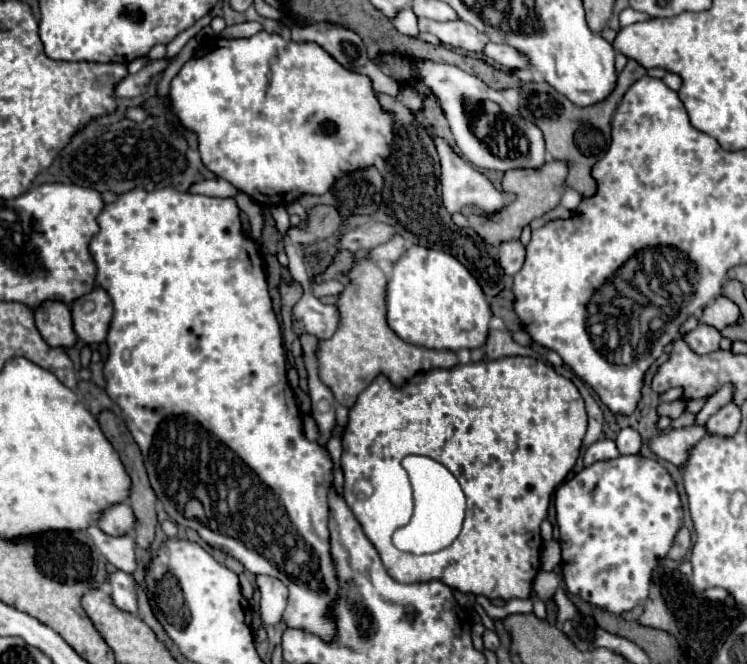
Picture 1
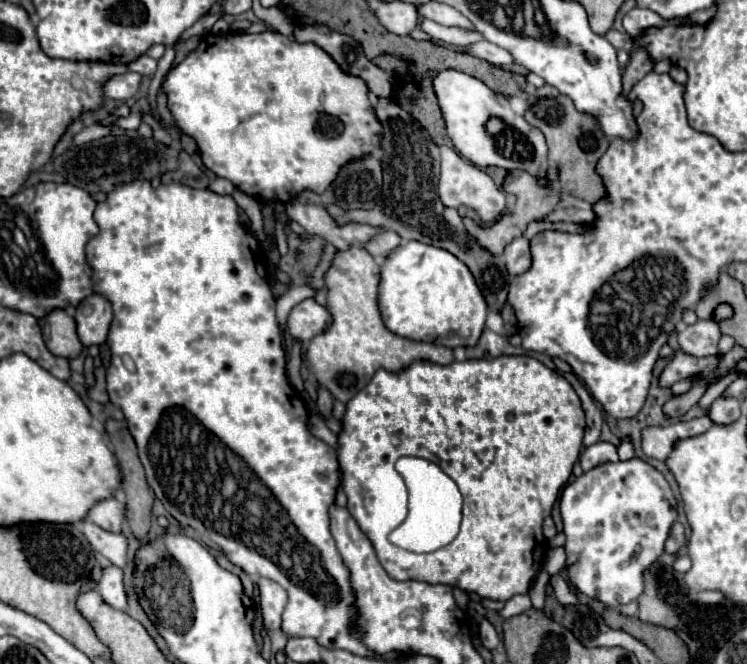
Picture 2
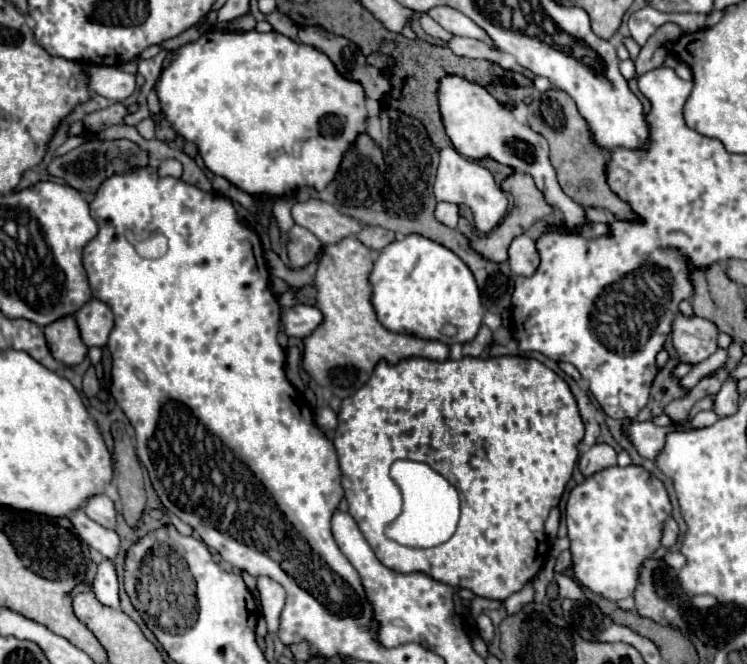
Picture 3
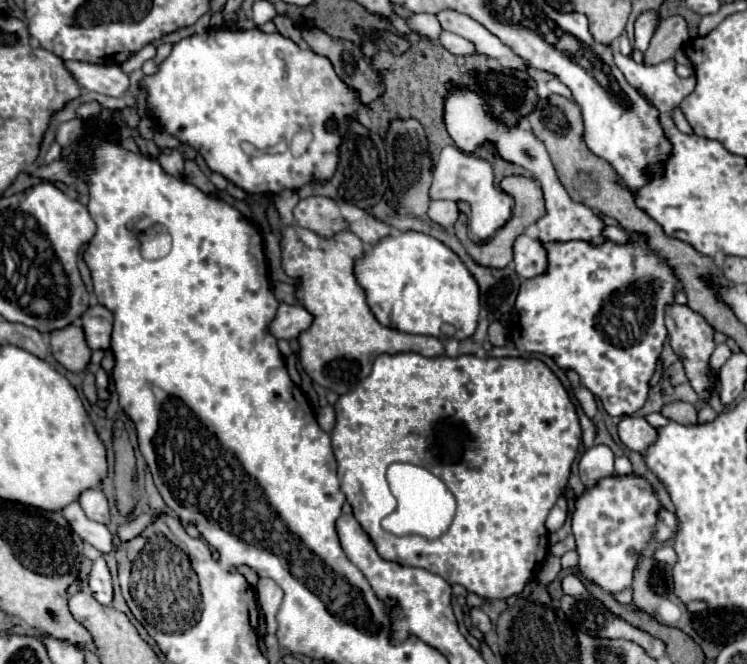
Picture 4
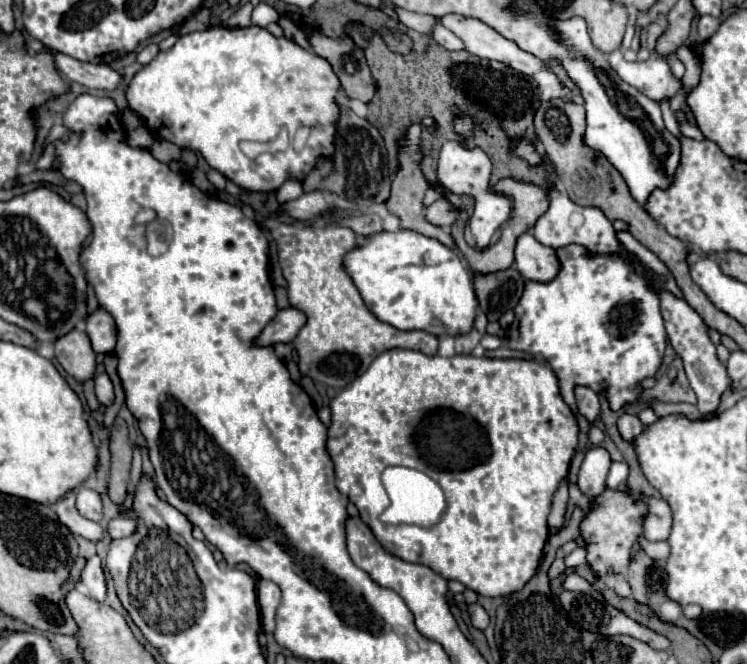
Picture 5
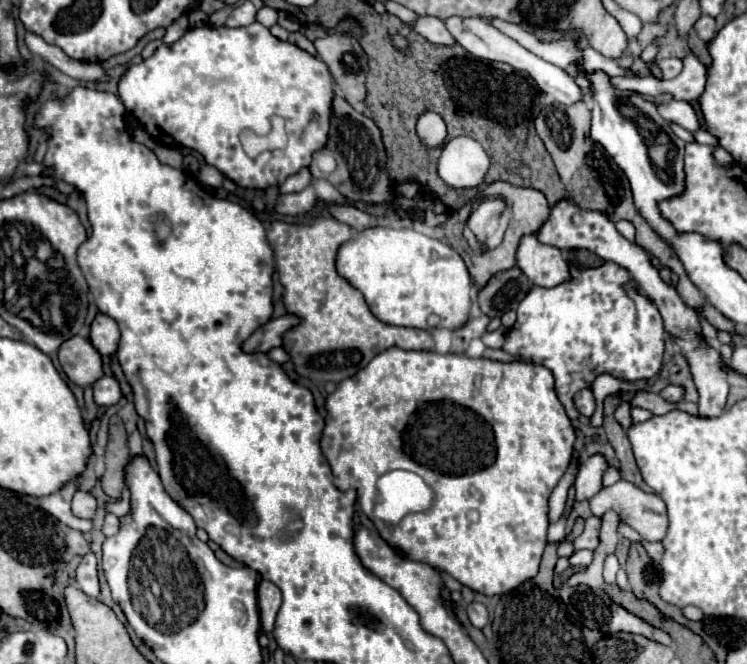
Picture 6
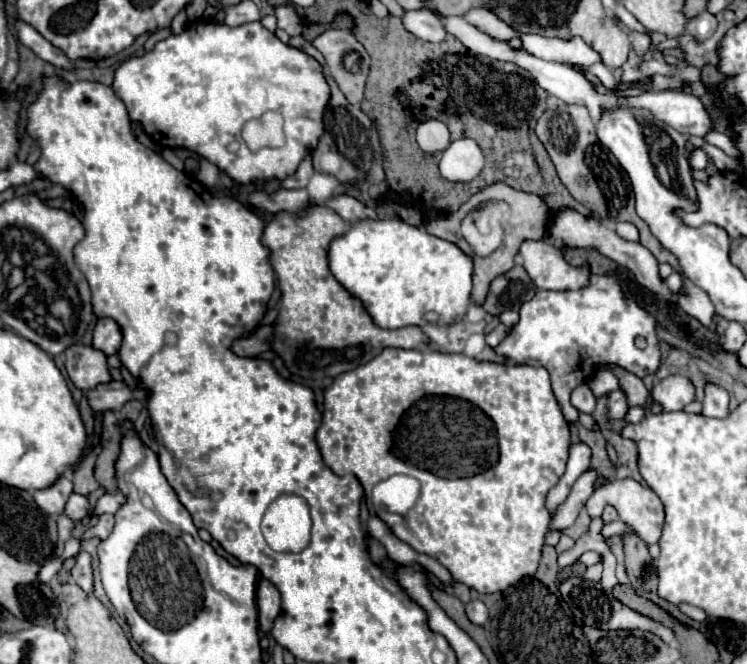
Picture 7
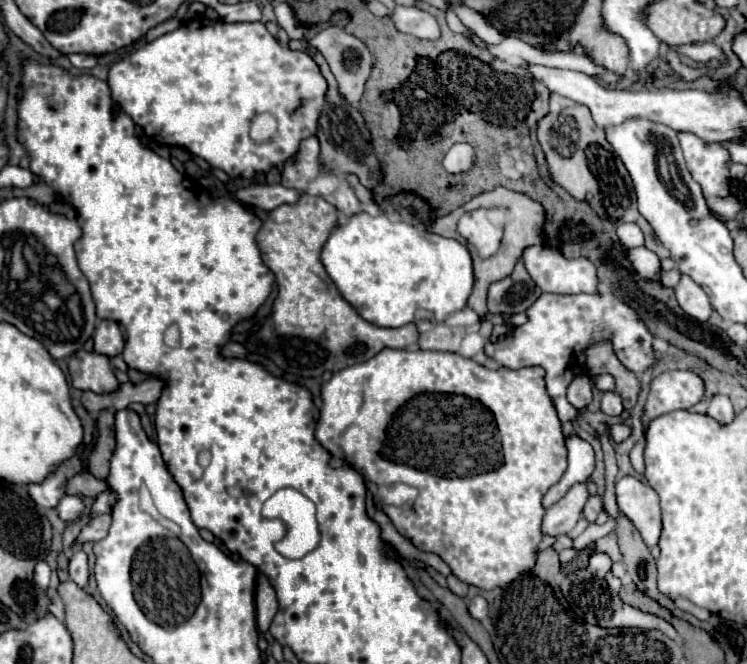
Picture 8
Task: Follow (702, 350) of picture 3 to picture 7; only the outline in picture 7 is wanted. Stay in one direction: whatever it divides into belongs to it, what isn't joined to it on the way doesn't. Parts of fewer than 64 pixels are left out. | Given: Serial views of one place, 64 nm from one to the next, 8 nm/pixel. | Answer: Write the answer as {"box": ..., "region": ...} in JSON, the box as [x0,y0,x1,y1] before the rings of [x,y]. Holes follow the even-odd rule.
{"box":[544,210,730,418],"region":[[[560,210],[546,236],[544,236],[544,242],[552,244],[552,246],[558,246],[558,248],[596,248],[598,252],[602,252],[604,256],[612,258],[614,262],[618,262],[620,266],[626,266],[634,276],[636,276],[636,282],[642,284],[646,290],[650,290],[652,294],[656,294],[658,298],[662,300],[668,300],[672,304],[676,304],[676,294],[672,290],[668,290],[668,286],[664,284],[664,280],[660,278],[658,274],[658,260],[652,256],[652,252],[648,252],[642,244],[638,242],[626,242],[622,240],[606,222],[602,220],[596,220],[596,218],[586,218],[582,214],[578,214],[576,210]],[[708,384],[706,386],[706,398],[704,398],[704,416],[712,416],[712,418],[724,418],[728,416],[730,408],[728,408],[728,392],[718,386],[718,384]]]}

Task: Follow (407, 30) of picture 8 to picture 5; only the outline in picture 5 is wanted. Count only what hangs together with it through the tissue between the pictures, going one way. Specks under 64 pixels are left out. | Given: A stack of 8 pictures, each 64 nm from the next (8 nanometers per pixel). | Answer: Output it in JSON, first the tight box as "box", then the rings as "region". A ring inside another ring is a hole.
{"box":[430,22,464,50],"region":[[[440,22],[434,24],[430,36],[432,36],[440,46],[444,46],[446,50],[462,50],[462,48],[464,48],[462,40],[460,40],[458,36],[454,36],[448,28],[444,28]]]}

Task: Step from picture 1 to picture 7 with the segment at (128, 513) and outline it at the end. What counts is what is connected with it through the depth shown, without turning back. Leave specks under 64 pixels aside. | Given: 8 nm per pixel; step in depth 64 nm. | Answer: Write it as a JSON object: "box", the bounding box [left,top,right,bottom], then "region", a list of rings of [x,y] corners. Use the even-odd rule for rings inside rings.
{"box":[64,494,92,520],"region":[[[72,494],[64,506],[64,516],[68,516],[70,520],[82,520],[90,514],[90,510],[92,510],[92,506],[86,496]]]}

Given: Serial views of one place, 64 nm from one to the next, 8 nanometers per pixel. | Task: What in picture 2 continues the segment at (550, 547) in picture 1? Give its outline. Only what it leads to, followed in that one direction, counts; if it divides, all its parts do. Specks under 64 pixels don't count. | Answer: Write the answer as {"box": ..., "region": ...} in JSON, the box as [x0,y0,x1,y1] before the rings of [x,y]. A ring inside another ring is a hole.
{"box":[546,548,566,576],"region":[[[556,548],[556,550],[550,550],[548,552],[548,558],[546,558],[546,570],[554,576],[554,574],[560,574],[566,566],[566,552],[564,548]]]}

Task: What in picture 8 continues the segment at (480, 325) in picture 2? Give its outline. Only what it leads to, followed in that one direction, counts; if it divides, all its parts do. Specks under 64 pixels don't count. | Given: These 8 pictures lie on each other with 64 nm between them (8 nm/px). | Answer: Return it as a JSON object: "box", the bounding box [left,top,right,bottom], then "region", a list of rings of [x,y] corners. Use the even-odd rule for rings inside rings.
{"box":[320,212,474,328],"region":[[[358,212],[352,214],[342,226],[332,228],[326,244],[322,246],[320,262],[324,264],[340,296],[364,320],[384,328],[398,328],[408,322],[414,322],[416,308],[424,308],[432,312],[434,320],[442,322],[448,314],[466,308],[466,300],[474,284],[472,258],[464,244],[452,238],[436,236],[426,230],[418,230],[406,222],[392,222],[384,214],[370,216],[368,212]]]}

